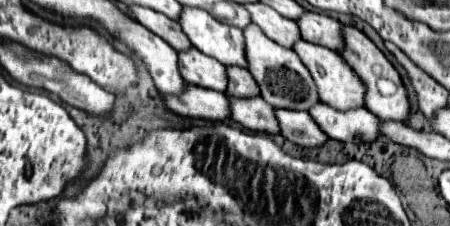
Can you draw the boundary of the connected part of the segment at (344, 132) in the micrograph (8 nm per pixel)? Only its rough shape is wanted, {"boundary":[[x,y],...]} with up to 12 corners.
{"boundary":[[320,102],[310,110],[338,142],[380,138],[380,124],[366,108],[338,112]]}

